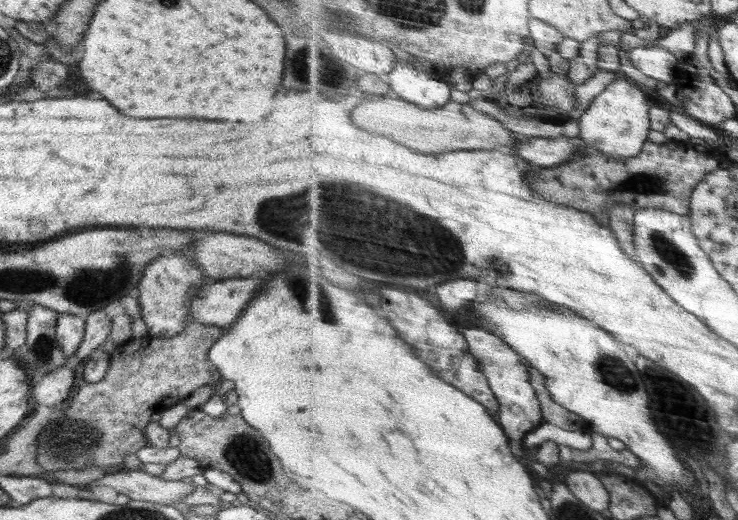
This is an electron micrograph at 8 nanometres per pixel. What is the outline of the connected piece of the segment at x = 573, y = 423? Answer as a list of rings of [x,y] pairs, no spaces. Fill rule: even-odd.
[[[529,366],[529,371],[533,380],[533,385],[537,390],[537,395],[541,400],[542,410],[547,422],[557,424],[566,430],[584,431],[589,429],[589,424],[583,416],[568,410],[568,408],[562,406],[553,397],[547,385],[547,380],[549,380],[549,378],[544,373],[532,366]]]

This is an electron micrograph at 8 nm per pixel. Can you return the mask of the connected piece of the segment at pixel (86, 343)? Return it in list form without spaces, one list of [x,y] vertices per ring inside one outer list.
[[[92,311],[85,317],[85,335],[79,344],[79,349],[75,352],[79,361],[88,358],[94,350],[101,347],[105,340],[108,339],[112,321],[104,311]]]

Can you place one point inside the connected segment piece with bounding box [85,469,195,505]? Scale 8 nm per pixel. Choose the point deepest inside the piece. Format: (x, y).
(138, 485)

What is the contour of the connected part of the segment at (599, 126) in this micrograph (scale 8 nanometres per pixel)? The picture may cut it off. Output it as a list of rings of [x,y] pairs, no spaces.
[[[619,74],[616,83],[608,87],[586,111],[580,119],[581,137],[585,144],[610,157],[624,161],[638,157],[644,151],[646,143],[650,140],[652,132],[652,112],[650,112],[648,93],[638,86],[638,83],[628,77]]]

